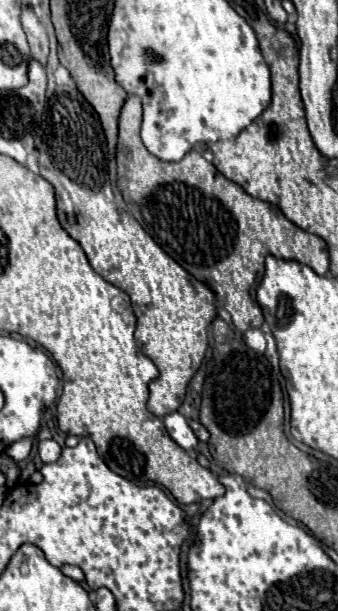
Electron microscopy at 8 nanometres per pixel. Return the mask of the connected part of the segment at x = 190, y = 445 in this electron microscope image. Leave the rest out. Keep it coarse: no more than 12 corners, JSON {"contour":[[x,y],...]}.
{"contour":[[178,412],[164,418],[168,434],[190,452],[198,438]]}

